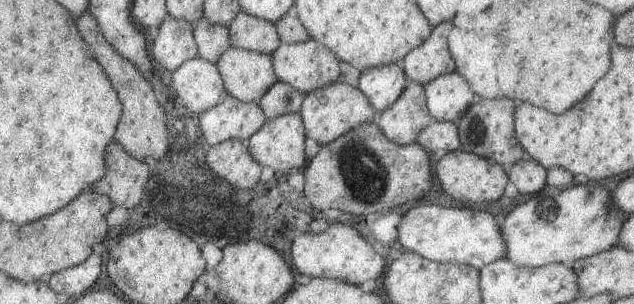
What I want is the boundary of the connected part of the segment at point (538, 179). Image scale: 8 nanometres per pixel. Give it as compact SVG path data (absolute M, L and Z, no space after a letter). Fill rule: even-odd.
M531 158L517 160L507 169L507 175L521 194L539 193L546 186L546 169Z

